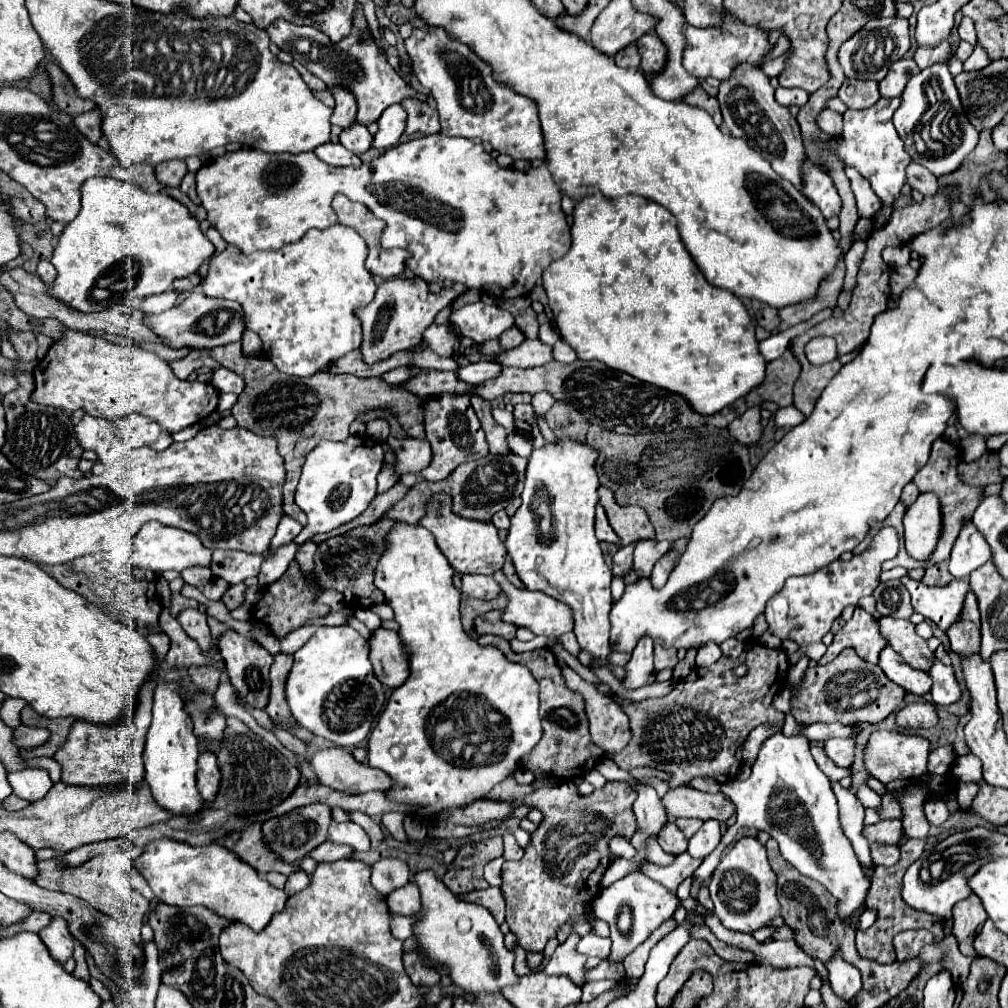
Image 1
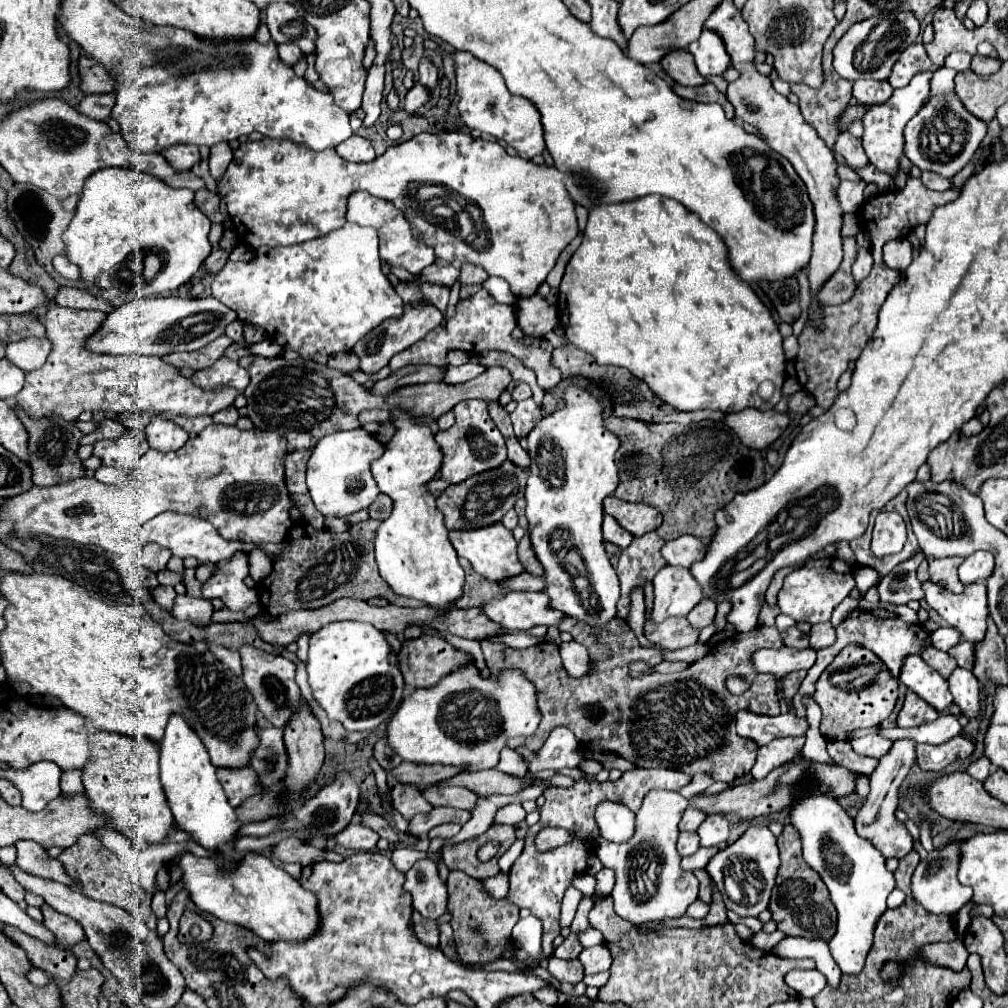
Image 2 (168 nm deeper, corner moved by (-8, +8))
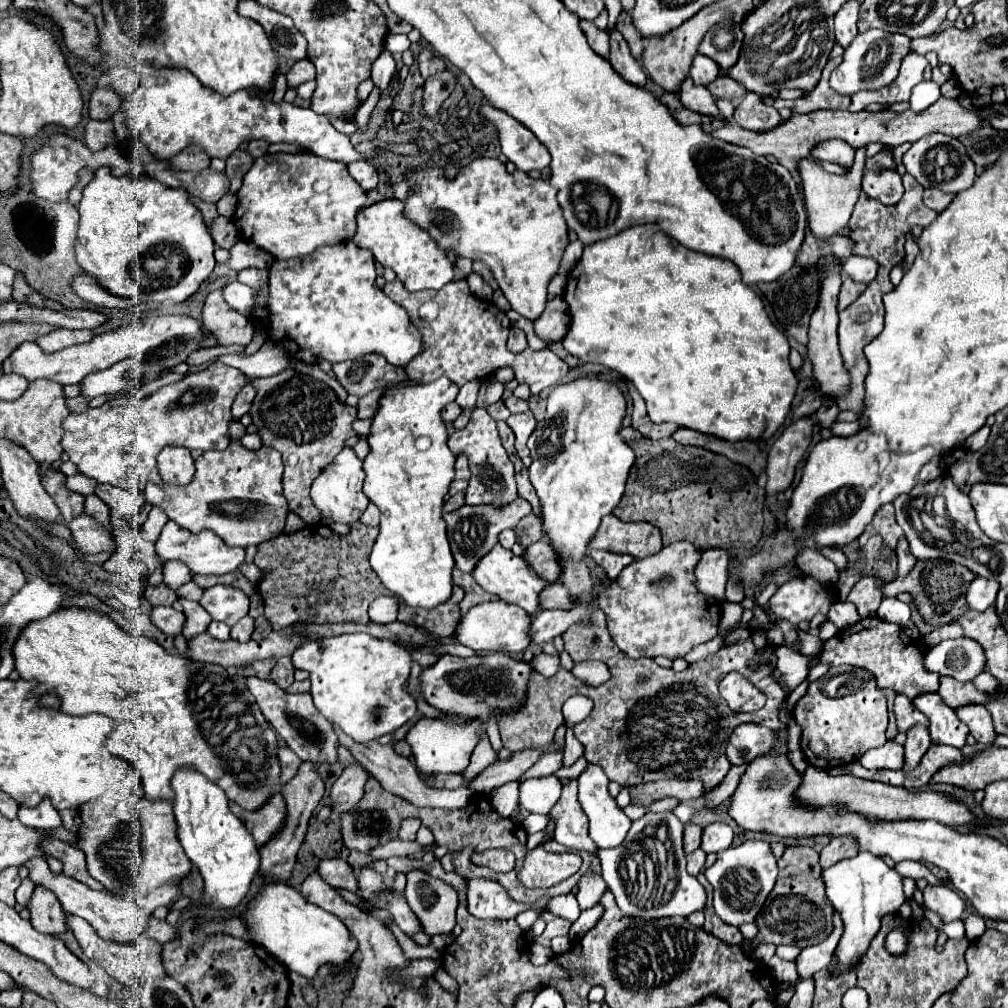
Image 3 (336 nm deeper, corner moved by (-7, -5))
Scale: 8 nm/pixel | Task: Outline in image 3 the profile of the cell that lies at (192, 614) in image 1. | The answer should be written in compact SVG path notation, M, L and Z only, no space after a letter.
M152 607L150 611L150 621L156 625L162 633L166 635L176 635L184 627L184 615L176 611L174 607Z

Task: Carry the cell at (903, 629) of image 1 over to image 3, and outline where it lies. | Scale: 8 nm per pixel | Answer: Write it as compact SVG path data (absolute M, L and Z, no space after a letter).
M940 677L938 695L952 709L962 707L964 703L980 703L980 705L986 705L986 703L992 701L992 695L990 693L978 691L972 683L960 683L960 681L950 679L950 677Z

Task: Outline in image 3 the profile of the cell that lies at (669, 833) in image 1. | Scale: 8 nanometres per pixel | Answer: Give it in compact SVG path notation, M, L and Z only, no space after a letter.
M696 849L694 853L688 855L688 873L698 877L700 873L704 873L704 863L706 863L706 853L702 849Z

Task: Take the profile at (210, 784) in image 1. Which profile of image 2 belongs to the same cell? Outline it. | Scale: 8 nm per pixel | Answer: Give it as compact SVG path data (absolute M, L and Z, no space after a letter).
M249 766L217 768L217 778L233 808L237 808L245 798L263 792L263 788L257 784L257 774Z

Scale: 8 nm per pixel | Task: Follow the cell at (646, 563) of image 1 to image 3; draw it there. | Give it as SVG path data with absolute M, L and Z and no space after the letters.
M708 549L702 553L700 563L696 565L696 585L704 595L726 599L726 581L728 581L728 561L730 553L724 549Z

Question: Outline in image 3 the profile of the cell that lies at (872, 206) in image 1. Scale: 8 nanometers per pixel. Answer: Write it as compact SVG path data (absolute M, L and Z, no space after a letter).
M830 139L828 143L820 143L820 147L816 147L816 151L812 151L812 157L832 161L842 167L852 167L854 149L848 147L848 143L840 143L840 139Z

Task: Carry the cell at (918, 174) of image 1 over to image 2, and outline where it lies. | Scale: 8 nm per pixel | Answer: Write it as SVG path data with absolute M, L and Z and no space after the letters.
M923 172L921 180L923 180L923 184L925 184L927 188L939 190L939 192L943 192L943 190L947 190L947 188L951 186L951 182L949 182L947 178L941 178L941 176L935 174L935 172Z

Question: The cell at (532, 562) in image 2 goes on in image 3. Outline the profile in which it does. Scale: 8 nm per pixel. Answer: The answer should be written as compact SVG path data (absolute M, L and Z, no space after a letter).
M546 539L526 547L524 559L548 583L554 583L560 579L560 555L552 551L552 545Z

